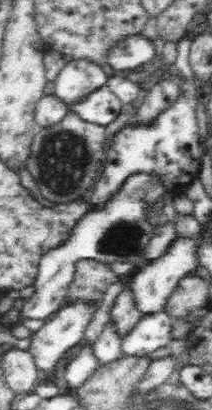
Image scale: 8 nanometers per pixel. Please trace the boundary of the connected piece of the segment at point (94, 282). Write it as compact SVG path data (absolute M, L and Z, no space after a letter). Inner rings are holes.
M81 259L76 263L75 273L69 284L67 303L75 302L76 299L101 302L107 287L121 280L111 264L95 259Z

